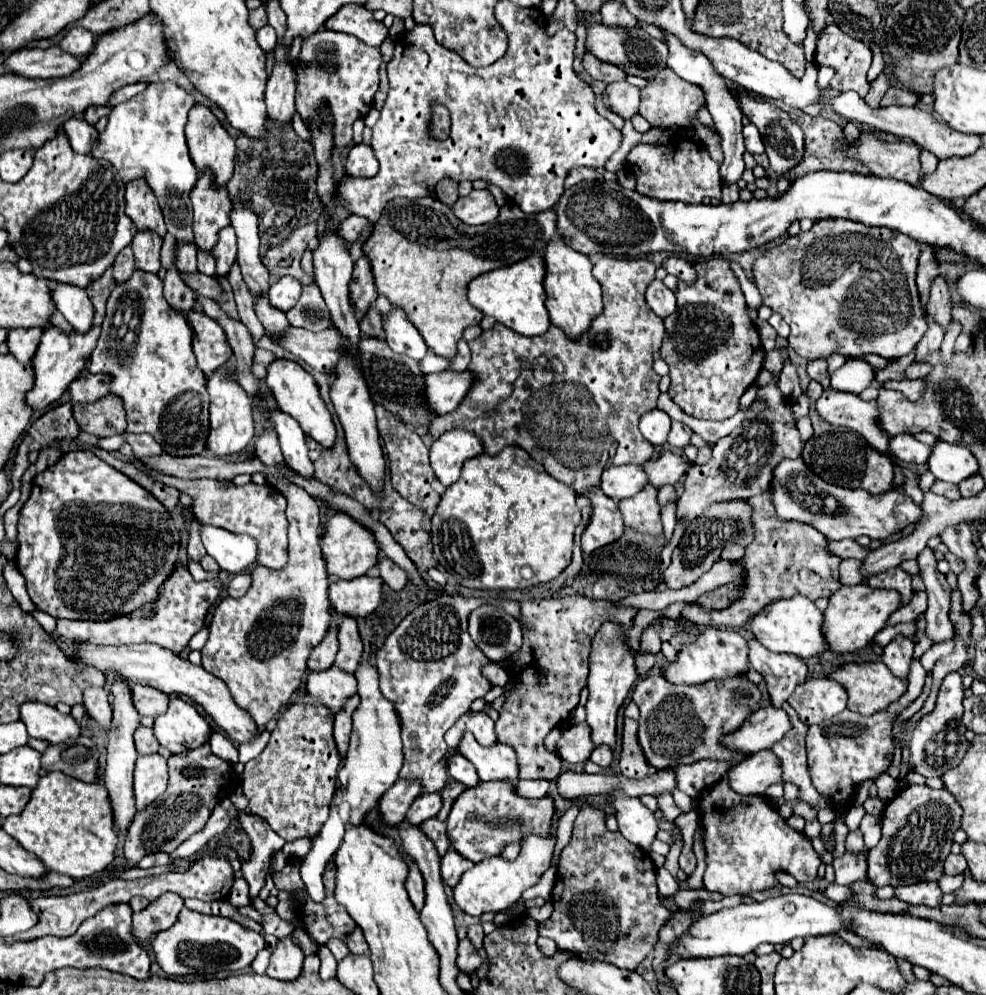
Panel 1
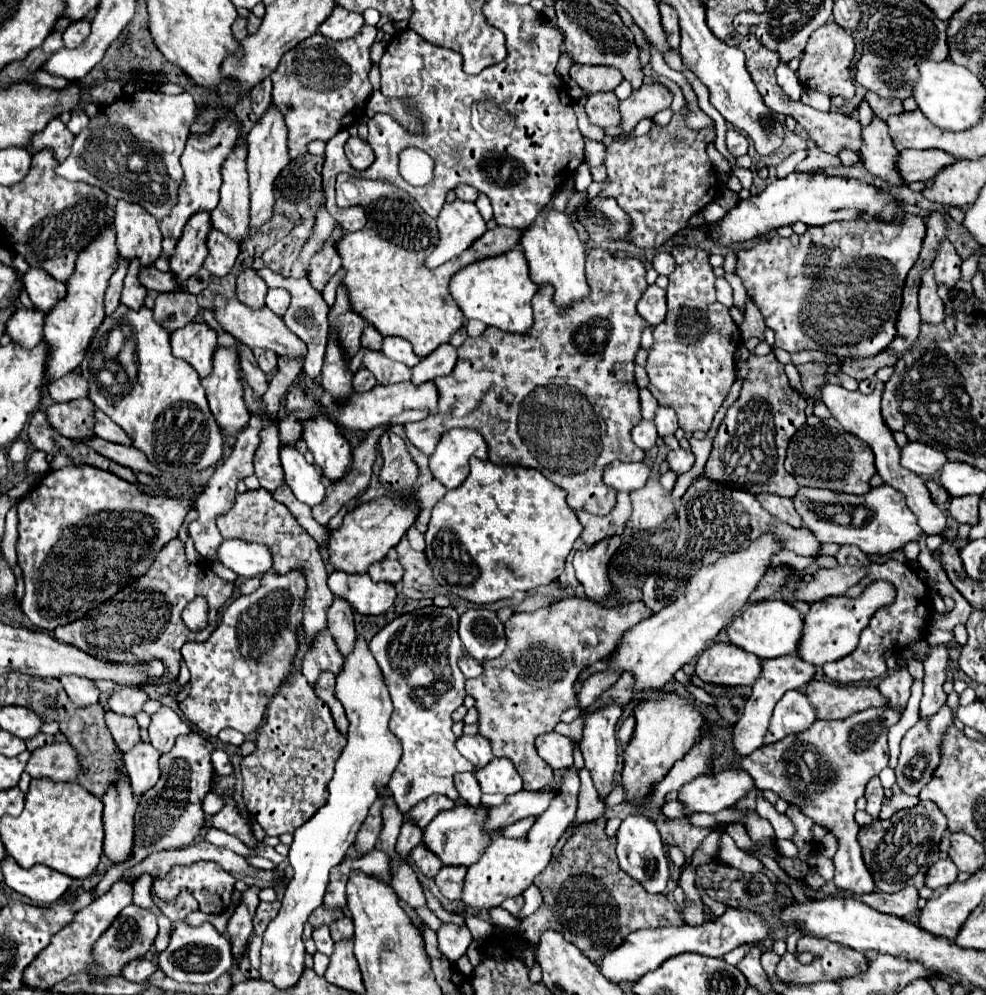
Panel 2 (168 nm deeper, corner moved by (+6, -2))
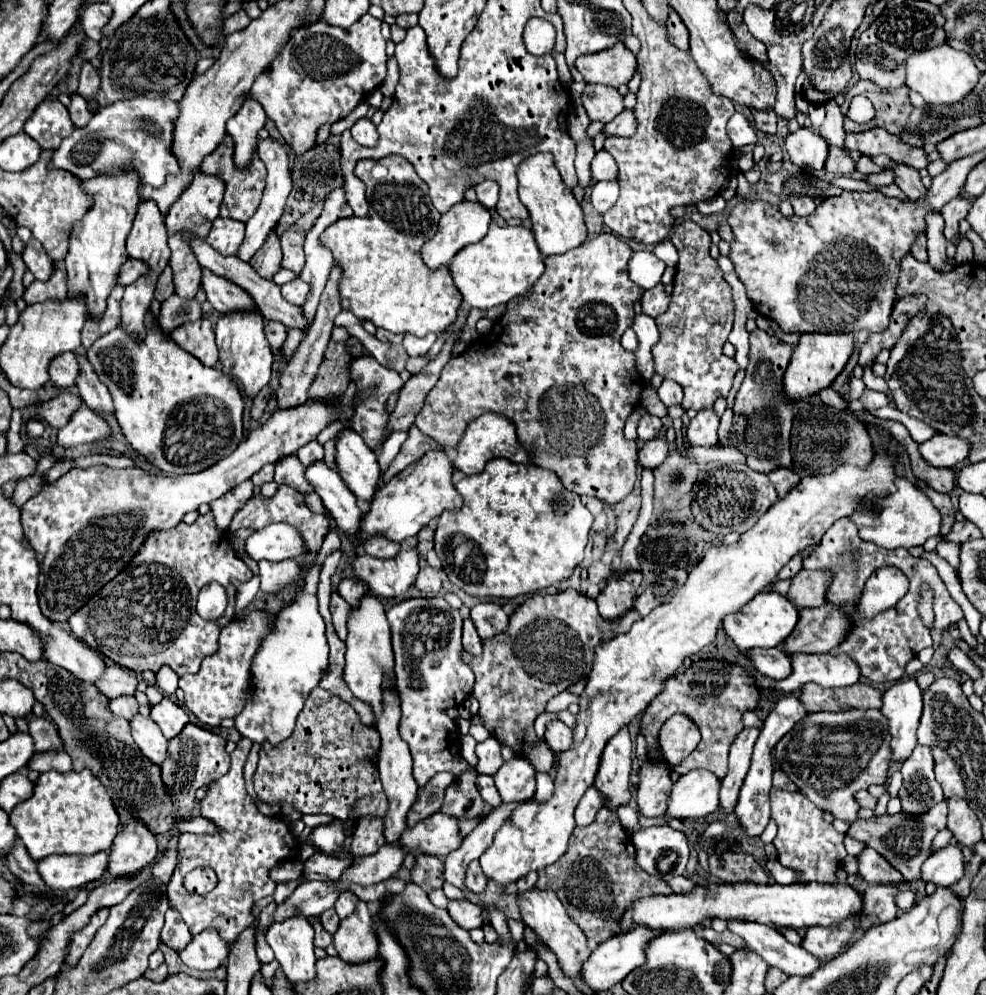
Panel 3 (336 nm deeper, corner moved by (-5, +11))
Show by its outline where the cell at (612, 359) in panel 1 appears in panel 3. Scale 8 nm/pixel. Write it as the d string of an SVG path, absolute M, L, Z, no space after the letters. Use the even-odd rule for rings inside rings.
M601 233L593 239L587 239L581 247L577 249L571 249L563 255L555 255L555 257L545 257L545 273L543 277L535 283L535 289L531 291L529 297L517 297L515 301L511 301L505 309L505 313L501 315L501 319L497 321L497 325L493 325L493 329L483 337L483 339L477 339L473 341L465 353L457 355L457 357L451 357L447 361L447 365L443 367L441 371L441 377L437 381L437 385L431 389L431 393L427 395L425 399L425 405L423 409L419 411L417 419L415 419L415 425L425 433L429 435L431 439L435 439L441 447L445 449L455 449L465 427L469 425L469 421L477 419L479 413L497 413L497 415L503 415L507 417L509 421L515 423L515 429L517 429L517 441L523 449L529 449L529 459L533 465L539 465L539 467L545 467L545 469L551 469L557 473L557 477L563 481L563 485L577 493L577 495L589 495L589 497L597 497L605 503L619 503L623 501L631 491L633 491L633 485L635 485L635 473L637 473L637 449L639 449L639 443L637 441L629 441L625 439L623 435L623 427L625 427L625 421L627 417L631 415L631 411L639 405L641 401L641 391L645 387L645 379L641 377L641 373L637 371L635 363L637 363L637 357L629 351L625 351L619 343L621 335L625 329L629 329L633 325L633 319L635 319L635 309L633 305L641 301L643 297L643 289L639 285L635 285L631 279L629 279L629 259L633 255L633 249L621 239L617 237L615 233Z

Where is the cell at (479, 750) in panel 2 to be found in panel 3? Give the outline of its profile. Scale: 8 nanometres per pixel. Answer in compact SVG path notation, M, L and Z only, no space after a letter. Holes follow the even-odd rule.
M493 737L477 743L477 757L479 757L479 763L477 763L477 773L485 773L485 775L493 775L501 765L503 765L503 759L501 759L501 745L499 741L495 741Z

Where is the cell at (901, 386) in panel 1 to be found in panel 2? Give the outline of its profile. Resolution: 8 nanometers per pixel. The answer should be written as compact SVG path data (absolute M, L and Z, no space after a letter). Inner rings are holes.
M877 382L872 394L860 394L860 392L850 392L842 386L834 386L834 384L826 384L822 388L822 402L830 408L832 416L842 424L842 428L854 436L858 436L860 440L864 440L872 452L874 452L874 466L878 470L878 476L888 482L890 486L894 486L896 490L900 490L906 500L908 500L908 508L916 514L918 518L918 526L926 532L926 534L944 534L944 526L946 526L946 516L938 510L938 506L932 502L928 488L924 486L924 480L918 474L912 474L910 470L900 466L900 448L892 438L892 432L888 430L888 426L884 426L881 414L881 395L884 383Z

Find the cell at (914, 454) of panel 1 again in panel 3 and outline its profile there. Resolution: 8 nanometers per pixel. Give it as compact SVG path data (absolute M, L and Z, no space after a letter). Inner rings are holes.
M937 433L919 445L919 453L933 467L955 467L969 455L969 441Z

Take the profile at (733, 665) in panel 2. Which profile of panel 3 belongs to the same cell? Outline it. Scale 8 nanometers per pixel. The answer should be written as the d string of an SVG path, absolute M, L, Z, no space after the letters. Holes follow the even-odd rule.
M751 649L751 653L741 653L755 671L759 671L765 677L771 679L785 679L791 673L791 661L789 655L775 649Z

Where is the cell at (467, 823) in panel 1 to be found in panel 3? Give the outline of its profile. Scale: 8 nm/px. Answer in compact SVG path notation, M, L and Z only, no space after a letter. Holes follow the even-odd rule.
M439 811L419 821L415 827L403 831L399 843L411 849L413 853L429 853L445 859L451 851L455 851L463 843L459 819Z

